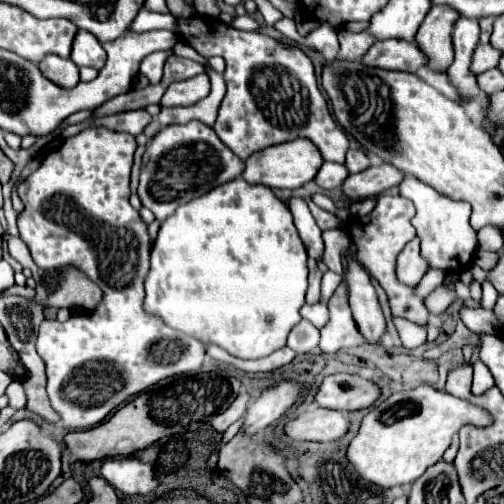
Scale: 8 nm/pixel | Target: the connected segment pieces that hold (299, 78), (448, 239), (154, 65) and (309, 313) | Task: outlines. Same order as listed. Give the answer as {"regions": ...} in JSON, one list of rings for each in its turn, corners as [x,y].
{"regions":[[[[200,14],[188,20],[178,18],[180,36],[196,52],[206,58],[216,54],[226,60],[224,80],[228,92],[214,124],[218,138],[242,160],[268,146],[306,138],[314,142],[324,162],[342,164],[348,150],[348,136],[328,112],[310,58],[298,46],[286,46],[262,32],[242,32],[218,22],[218,18]]],[[[406,176],[398,188],[400,196],[412,200],[416,206],[416,216],[412,218],[412,224],[418,232],[422,258],[426,258],[428,266],[444,272],[460,272],[468,268],[478,248],[476,230],[470,226],[470,204],[444,198],[434,188],[414,176]]],[[[160,50],[160,52],[154,52],[154,54],[146,56],[146,58],[140,62],[140,74],[144,74],[152,84],[158,84],[160,78],[162,78],[164,62],[166,62],[168,56],[172,56],[172,54],[174,54],[172,50]]],[[[312,304],[312,306],[302,306],[300,310],[302,318],[310,320],[316,328],[322,328],[328,322],[328,306],[326,304]]]]}

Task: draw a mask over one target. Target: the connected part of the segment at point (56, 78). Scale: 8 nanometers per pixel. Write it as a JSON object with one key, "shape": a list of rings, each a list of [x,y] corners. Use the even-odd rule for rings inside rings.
{"shape":[[[46,56],[40,62],[40,72],[52,80],[54,84],[62,86],[62,88],[74,88],[80,80],[78,80],[78,66],[74,66],[72,60],[64,60],[60,56]]]}

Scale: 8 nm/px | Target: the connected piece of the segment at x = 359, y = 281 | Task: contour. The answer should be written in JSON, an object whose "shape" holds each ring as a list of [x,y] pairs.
{"shape":[[[348,260],[348,286],[350,286],[350,310],[352,318],[364,336],[364,340],[372,346],[378,346],[386,332],[386,318],[378,304],[378,296],[370,284],[368,274],[352,260]]]}

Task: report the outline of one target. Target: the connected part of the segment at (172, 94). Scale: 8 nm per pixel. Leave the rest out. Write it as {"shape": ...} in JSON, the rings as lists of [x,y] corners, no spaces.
{"shape":[[[206,74],[172,82],[162,98],[162,106],[192,106],[210,94],[210,80]]]}

